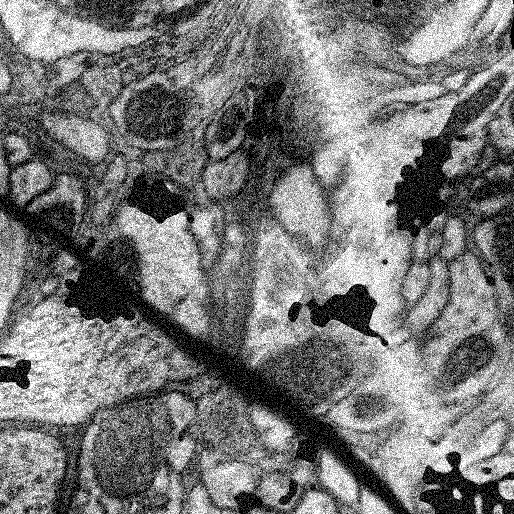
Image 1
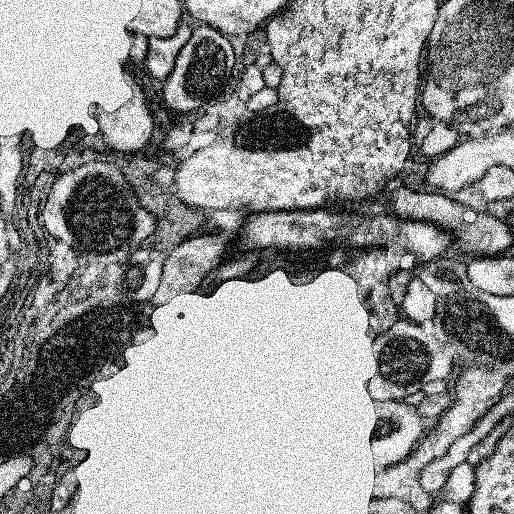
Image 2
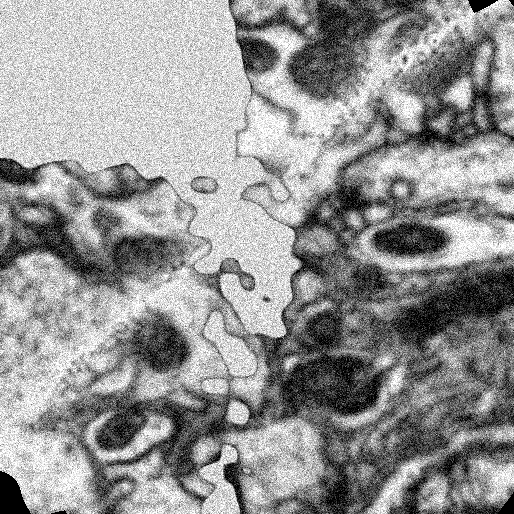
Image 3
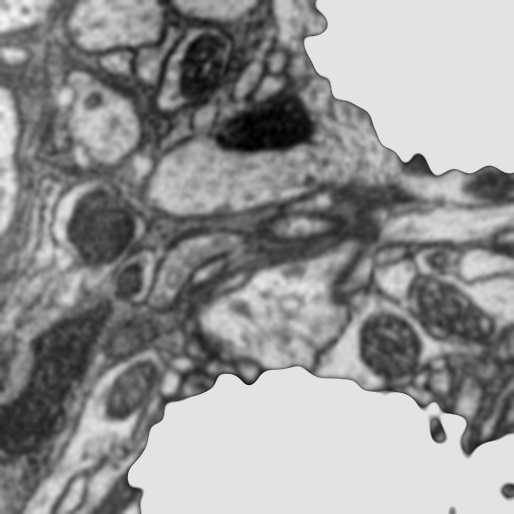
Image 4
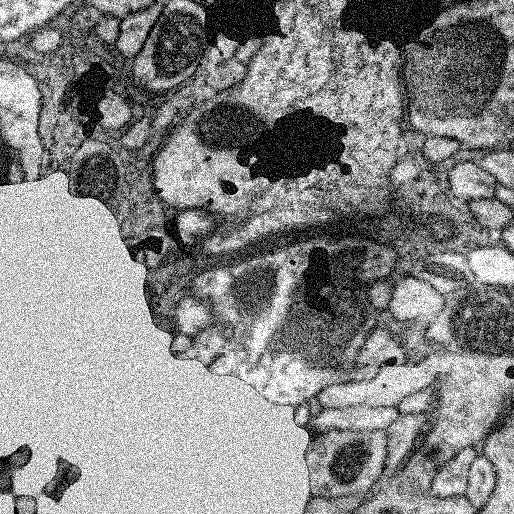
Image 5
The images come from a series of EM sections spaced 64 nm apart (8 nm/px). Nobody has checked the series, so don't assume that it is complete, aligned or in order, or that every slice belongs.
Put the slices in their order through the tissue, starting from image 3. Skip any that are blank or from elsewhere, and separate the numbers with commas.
3, 4, 2, 1, 5

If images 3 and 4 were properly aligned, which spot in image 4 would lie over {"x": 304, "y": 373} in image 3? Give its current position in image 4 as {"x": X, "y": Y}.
{"x": 123, "y": 236}

